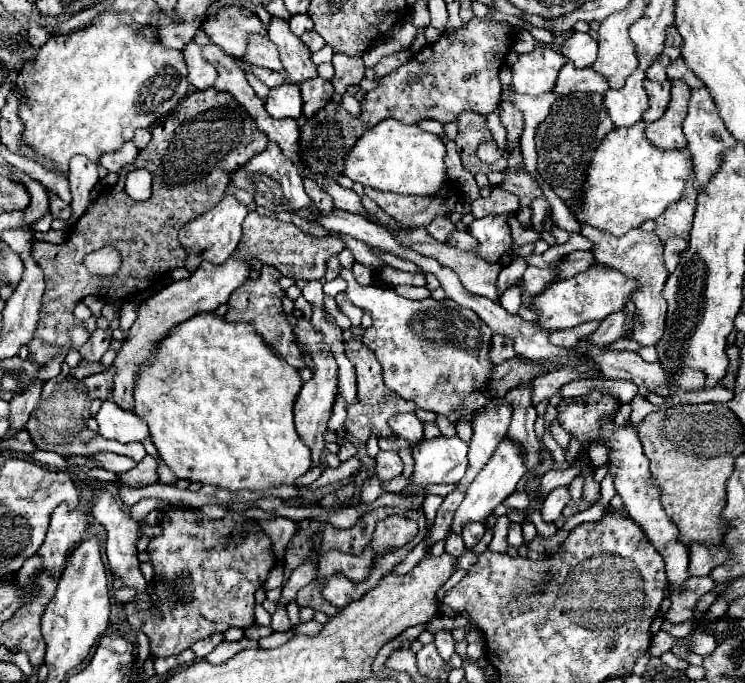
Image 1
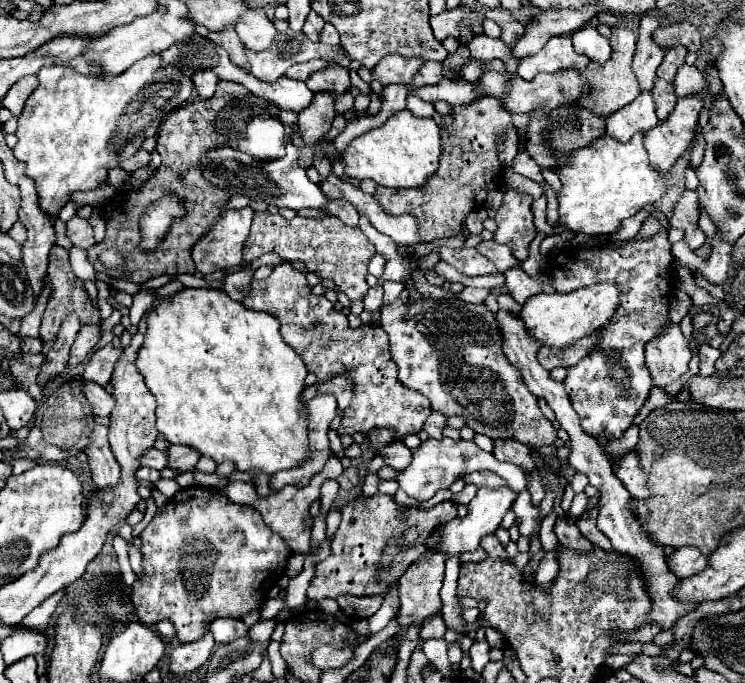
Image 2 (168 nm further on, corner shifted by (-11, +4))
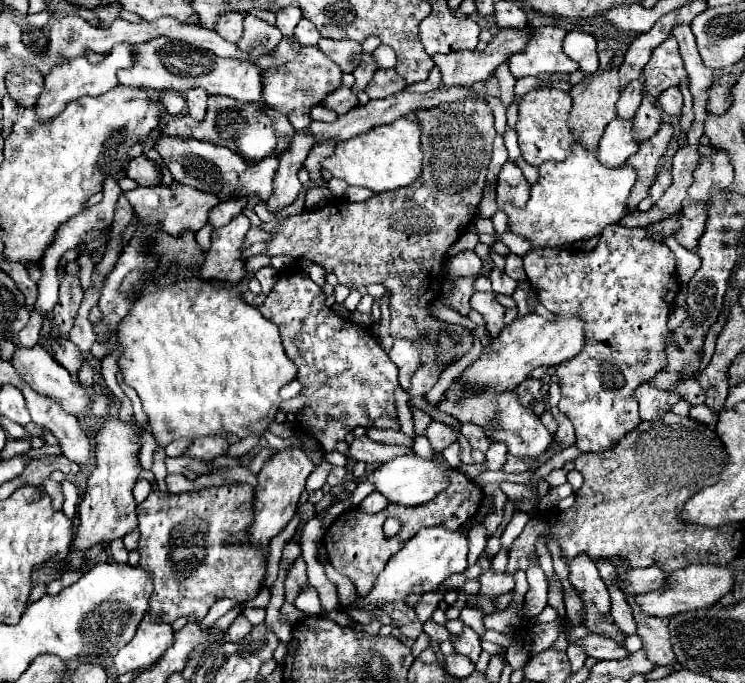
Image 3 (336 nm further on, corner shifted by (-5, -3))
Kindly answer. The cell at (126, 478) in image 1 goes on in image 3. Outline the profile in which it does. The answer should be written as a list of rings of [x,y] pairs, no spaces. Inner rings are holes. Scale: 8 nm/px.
[[[201,437],[201,441],[195,441],[185,455],[197,457],[203,461],[211,461],[215,457],[223,457],[227,449],[229,445],[225,445],[225,441],[221,441],[219,437]]]

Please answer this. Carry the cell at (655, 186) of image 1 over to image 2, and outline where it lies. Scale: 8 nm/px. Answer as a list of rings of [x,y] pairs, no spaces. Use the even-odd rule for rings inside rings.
[[[609,134],[597,138],[587,148],[581,148],[579,152],[569,158],[567,168],[559,170],[561,178],[561,192],[559,192],[559,222],[565,224],[571,232],[585,232],[585,234],[613,234],[621,228],[621,222],[635,216],[639,210],[643,210],[647,204],[655,204],[667,190],[669,180],[665,174],[657,172],[647,156],[647,150],[643,148],[643,134],[635,134],[629,142],[615,142]]]

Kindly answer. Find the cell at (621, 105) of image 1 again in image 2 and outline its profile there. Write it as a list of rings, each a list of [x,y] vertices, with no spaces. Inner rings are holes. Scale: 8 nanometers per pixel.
[[[641,92],[635,102],[623,106],[623,110],[617,110],[615,114],[609,114],[607,134],[615,136],[621,142],[627,142],[635,132],[647,132],[653,126],[657,126],[659,118],[655,114],[655,102],[651,98],[651,92]]]

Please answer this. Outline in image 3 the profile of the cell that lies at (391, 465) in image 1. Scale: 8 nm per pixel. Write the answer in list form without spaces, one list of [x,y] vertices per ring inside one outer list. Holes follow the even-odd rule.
[[[363,435],[363,437],[353,439],[353,443],[349,445],[349,451],[347,451],[347,457],[355,459],[355,461],[379,465],[385,461],[391,461],[397,455],[405,455],[405,453],[413,453],[413,449],[397,447],[397,445],[381,445],[381,443],[371,441],[367,435]]]

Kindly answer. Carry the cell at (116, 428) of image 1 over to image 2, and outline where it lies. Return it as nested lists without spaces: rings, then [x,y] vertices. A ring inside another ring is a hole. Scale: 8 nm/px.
[[[83,382],[83,392],[93,408],[93,414],[97,416],[109,416],[111,410],[115,408],[115,398],[107,394],[99,384],[95,382]]]

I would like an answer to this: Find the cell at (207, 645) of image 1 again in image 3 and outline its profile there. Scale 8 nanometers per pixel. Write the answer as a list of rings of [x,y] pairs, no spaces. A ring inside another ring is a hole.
[[[239,615],[239,617],[233,621],[233,625],[227,629],[227,639],[229,639],[229,641],[239,641],[239,639],[245,637],[251,629],[253,629],[253,625],[247,621],[247,617],[245,617],[245,615]]]

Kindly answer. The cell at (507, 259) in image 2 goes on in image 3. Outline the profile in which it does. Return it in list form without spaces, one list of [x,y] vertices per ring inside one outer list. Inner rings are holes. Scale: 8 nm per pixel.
[[[497,267],[491,269],[489,279],[493,281],[493,293],[501,293],[501,295],[513,295],[517,289],[517,281],[511,279],[509,275],[505,275],[503,271],[499,271]]]

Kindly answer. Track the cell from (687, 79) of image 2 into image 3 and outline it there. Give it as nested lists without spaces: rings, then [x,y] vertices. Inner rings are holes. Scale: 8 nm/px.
[[[671,87],[667,89],[665,93],[661,93],[661,97],[657,99],[661,109],[665,113],[669,113],[671,117],[681,117],[681,109],[683,109],[683,95],[677,87]]]

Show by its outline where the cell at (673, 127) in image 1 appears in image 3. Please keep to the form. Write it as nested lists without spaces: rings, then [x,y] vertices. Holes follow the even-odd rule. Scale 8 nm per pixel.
[[[661,125],[655,137],[649,137],[647,141],[639,143],[639,151],[629,157],[629,165],[637,169],[637,183],[633,185],[633,193],[629,195],[629,211],[637,211],[637,205],[643,197],[649,195],[649,189],[657,177],[657,165],[659,159],[663,157],[667,143],[671,141],[673,127],[671,125]]]

